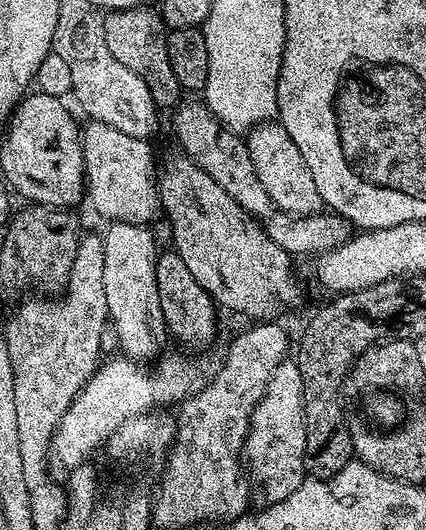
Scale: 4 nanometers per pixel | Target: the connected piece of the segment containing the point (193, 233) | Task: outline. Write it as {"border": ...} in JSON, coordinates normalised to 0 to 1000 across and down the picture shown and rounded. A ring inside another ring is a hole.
{"border":[[[408,285],[408,294],[397,294],[373,309],[373,338],[369,358],[378,372],[378,400],[397,413],[397,438],[406,443],[404,474],[413,475],[420,487],[430,487],[430,502],[448,509],[458,532],[477,540],[477,547],[521,583],[540,581],[547,589],[568,589],[575,596],[596,596],[592,602],[603,608],[631,608],[657,581],[678,581],[707,551],[697,545],[697,528],[678,508],[683,483],[676,475],[648,462],[629,447],[620,428],[585,402],[556,387],[505,343],[505,336],[481,332],[472,340],[444,340],[444,317],[455,315],[453,300],[432,287]],[[481,504],[502,506],[500,521],[481,521]]]}

